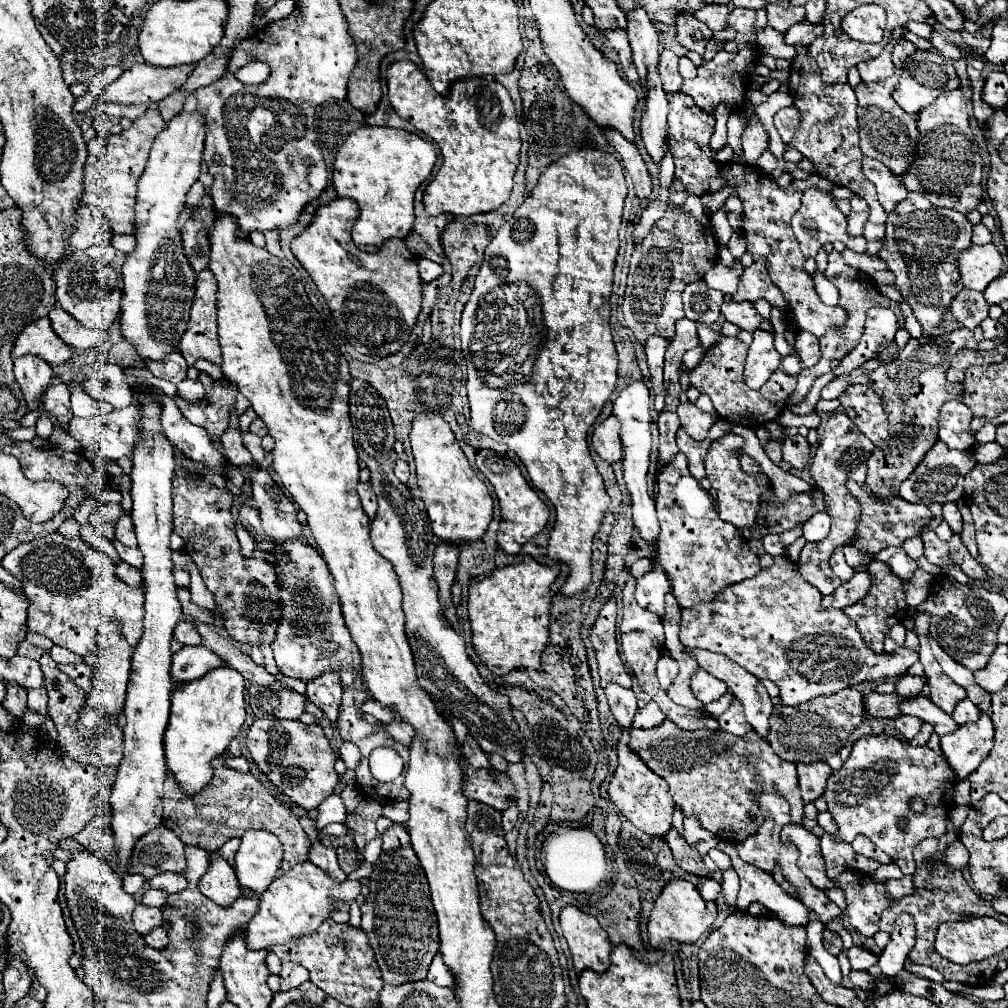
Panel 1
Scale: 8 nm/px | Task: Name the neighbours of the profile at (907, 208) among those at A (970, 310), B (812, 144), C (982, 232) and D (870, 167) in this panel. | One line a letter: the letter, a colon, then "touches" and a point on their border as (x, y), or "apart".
A: touches (951, 301)
B: touches (885, 225)
C: touches (971, 235)
D: touches (898, 203)

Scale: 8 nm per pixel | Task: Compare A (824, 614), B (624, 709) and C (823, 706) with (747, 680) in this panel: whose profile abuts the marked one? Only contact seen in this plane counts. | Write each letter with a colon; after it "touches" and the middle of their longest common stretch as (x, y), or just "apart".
A: touches (727, 657)
B: apart
C: touches (768, 722)

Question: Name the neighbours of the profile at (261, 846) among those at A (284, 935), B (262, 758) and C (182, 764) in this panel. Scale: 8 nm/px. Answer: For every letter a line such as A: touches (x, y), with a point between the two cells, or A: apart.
A: touches (268, 885)
B: apart
C: apart

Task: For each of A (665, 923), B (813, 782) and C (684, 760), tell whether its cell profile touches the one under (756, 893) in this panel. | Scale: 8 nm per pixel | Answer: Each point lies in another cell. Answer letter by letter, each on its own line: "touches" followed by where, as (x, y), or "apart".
A: apart
B: apart
C: touches (727, 841)

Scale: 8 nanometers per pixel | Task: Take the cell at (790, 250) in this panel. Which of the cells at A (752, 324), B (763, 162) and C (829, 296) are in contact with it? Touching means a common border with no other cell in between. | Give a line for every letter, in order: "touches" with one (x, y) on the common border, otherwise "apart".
A: apart
B: touches (761, 169)
C: touches (819, 296)

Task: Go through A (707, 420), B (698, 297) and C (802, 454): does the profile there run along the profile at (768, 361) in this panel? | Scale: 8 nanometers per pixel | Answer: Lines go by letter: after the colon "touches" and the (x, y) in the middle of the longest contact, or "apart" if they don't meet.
A: apart
B: apart
C: apart

